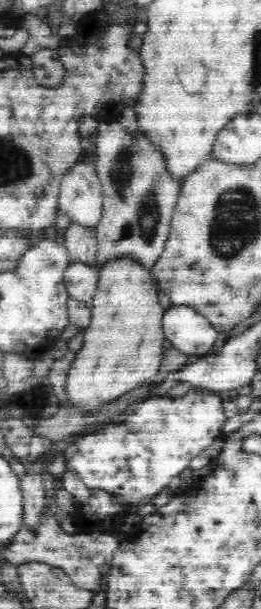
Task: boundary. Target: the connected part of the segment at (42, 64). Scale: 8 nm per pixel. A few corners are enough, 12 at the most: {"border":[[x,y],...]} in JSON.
{"border":[[43,48],[31,55],[36,83],[54,88],[66,69],[58,50]]}

